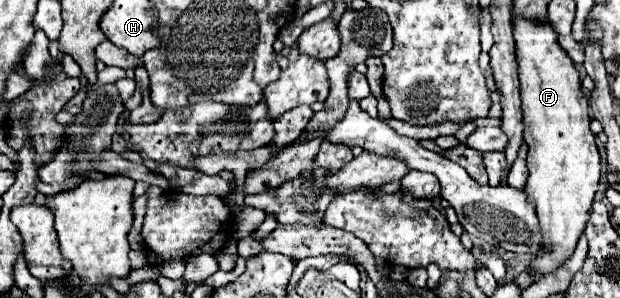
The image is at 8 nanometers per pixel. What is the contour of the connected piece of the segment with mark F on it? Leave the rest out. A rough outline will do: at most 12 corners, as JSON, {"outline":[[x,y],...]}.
{"outline":[[512,19],[544,253],[576,249],[600,179],[580,73],[548,21]]}

